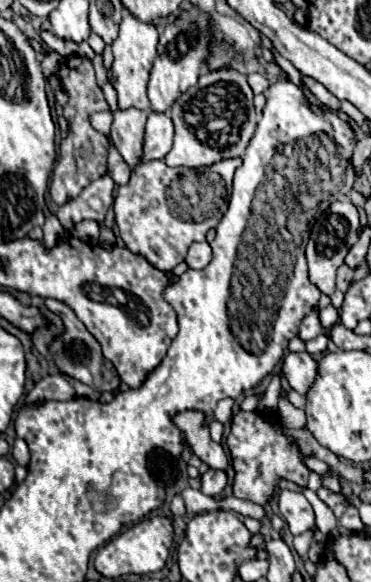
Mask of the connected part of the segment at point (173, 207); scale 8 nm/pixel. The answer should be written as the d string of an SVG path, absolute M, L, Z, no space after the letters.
M222 159L214 163L212 167L200 167L200 169L190 169L190 167L172 167L178 169L178 175L170 181L168 185L168 165L164 161L152 161L152 163L138 163L132 171L132 177L126 185L118 187L116 199L114 199L114 213L116 213L116 223L120 227L120 237L126 243L126 247L132 253L138 253L148 259L150 265L154 265L160 271L172 271L178 263L184 261L188 247L194 241L204 241L206 231L210 227L216 227L220 217L228 209L228 199L232 193L232 177L236 167L242 165L242 159Z

